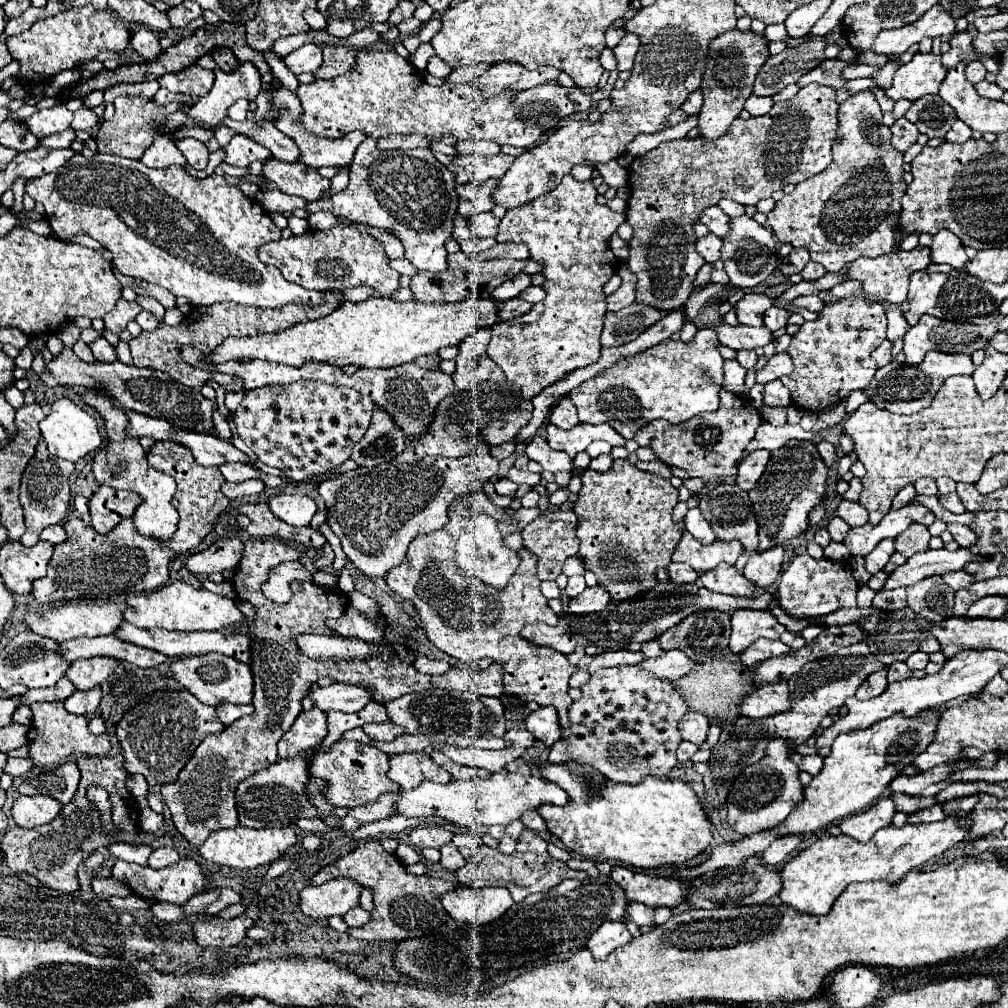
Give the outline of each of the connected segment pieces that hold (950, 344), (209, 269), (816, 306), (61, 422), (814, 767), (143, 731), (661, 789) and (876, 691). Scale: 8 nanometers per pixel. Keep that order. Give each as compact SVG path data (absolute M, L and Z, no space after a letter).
M924 316L920 318L920 322L916 326L912 326L904 338L904 352L906 352L906 362L908 364L918 364L924 360L924 356L932 350L936 352L946 352L946 354L968 354L972 356L972 352L976 350L986 350L988 342L992 340L992 336L998 332L998 322L1002 316L998 316L998 320L994 324L986 324L986 326L974 326L974 324L962 324L962 322L942 322L934 316Z
M100 152L92 158L76 154L56 172L28 182L26 194L44 206L48 224L60 240L74 234L88 234L102 246L110 248L114 266L120 270L120 274L158 284L170 290L174 296L186 296L192 306L234 302L256 308L278 308L292 302L308 306L322 302L320 292L292 284L284 280L284 276L274 266L260 262L258 246L278 240L280 228L270 220L270 214L254 198L246 198L240 188L230 186L224 176L212 174L206 180L194 180L184 172L182 166L154 170L144 166L140 160L128 160Z
M802 296L802 298L796 298L792 304L808 308L810 312L820 312L824 308L824 302L818 296Z
M60 398L50 406L48 416L40 422L40 430L42 430L44 442L48 444L48 452L52 456L58 456L70 462L76 462L88 452L98 450L102 444L96 420L88 412L84 412L80 406L76 406L70 398Z
M790 752L790 760L794 760L794 764L796 764L802 772L808 772L808 774L812 774L812 776L816 776L816 774L820 772L822 762L824 762L824 758L818 756L818 754L814 754L814 756L800 756L800 754L792 754L792 752Z
M158 690L146 694L134 708L126 710L116 724L116 736L124 750L126 770L140 770L150 786L176 782L178 772L186 766L206 734L220 732L224 724L212 706L196 700L188 690Z
M540 762L538 766L544 778L550 778L550 782L562 786L562 790L570 794L570 806L542 806L538 814L542 816L546 828L574 854L580 854L584 858L600 856L634 868L660 868L680 866L704 852L706 846L712 842L712 830L704 814L704 808L700 806L700 800L694 794L694 790L682 780L652 776L646 776L638 784L616 784L612 780L606 780L606 786L602 786L598 794L594 794L594 790L590 790L590 786L582 782L582 778L574 778L574 774L570 774L570 770L566 770L564 764Z
M882 668L882 670L870 674L870 676L862 682L862 686L858 688L856 696L858 696L860 700L876 698L876 696L880 696L880 694L886 690L886 686L888 686L888 680L886 680L886 668Z

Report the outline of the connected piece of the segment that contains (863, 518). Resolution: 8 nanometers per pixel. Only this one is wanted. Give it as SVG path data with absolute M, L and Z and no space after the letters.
M842 500L840 506L838 506L838 516L840 516L842 520L846 520L846 524L850 524L852 528L856 528L856 526L864 526L864 524L868 522L866 508L860 506L858 502Z

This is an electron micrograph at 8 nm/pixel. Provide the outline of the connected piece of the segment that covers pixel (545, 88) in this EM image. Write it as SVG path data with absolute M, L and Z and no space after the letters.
M358 50L358 62L354 70L332 80L316 79L310 84L300 84L298 98L304 108L304 114L300 118L302 126L322 138L342 138L352 130L362 130L366 132L366 136L374 138L390 134L422 134L440 140L444 134L452 134L458 140L496 140L498 144L510 144L520 148L530 148L532 144L536 144L562 118L570 114L590 112L590 108L594 106L594 100L576 86L562 88L556 82L546 82L524 92L508 90L502 96L494 98L484 98L480 90L472 90L470 84L432 86L424 82L424 78L414 70L414 66L394 50Z

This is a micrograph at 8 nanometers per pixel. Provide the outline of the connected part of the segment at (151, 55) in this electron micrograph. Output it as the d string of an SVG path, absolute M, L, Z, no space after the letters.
M134 26L132 36L130 36L130 44L148 62L154 60L154 58L158 58L158 54L162 52L156 34L152 34L146 26Z

